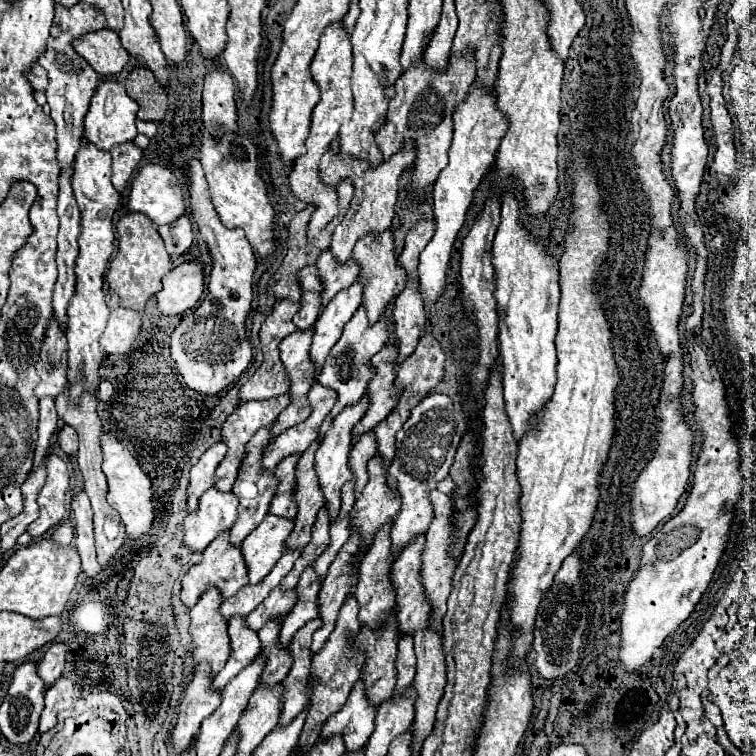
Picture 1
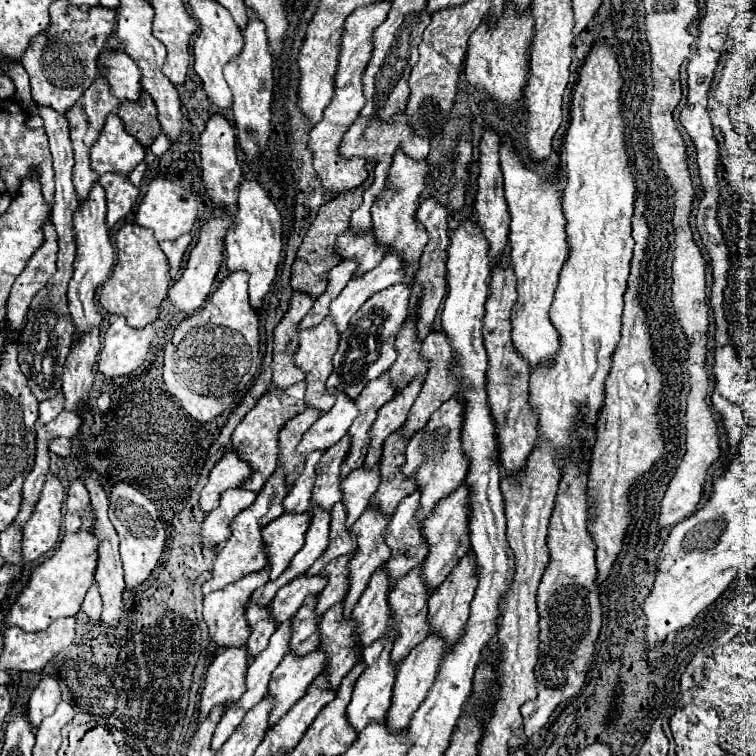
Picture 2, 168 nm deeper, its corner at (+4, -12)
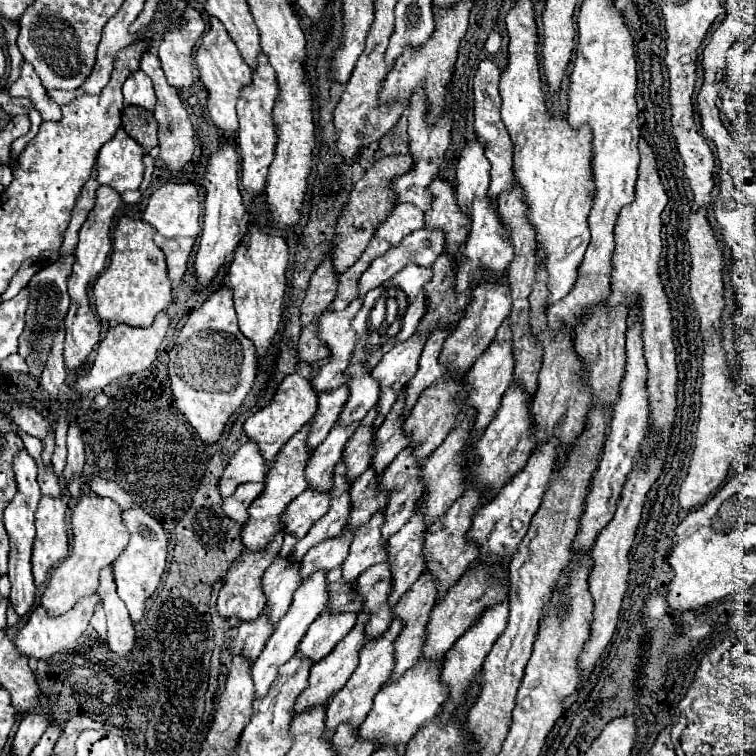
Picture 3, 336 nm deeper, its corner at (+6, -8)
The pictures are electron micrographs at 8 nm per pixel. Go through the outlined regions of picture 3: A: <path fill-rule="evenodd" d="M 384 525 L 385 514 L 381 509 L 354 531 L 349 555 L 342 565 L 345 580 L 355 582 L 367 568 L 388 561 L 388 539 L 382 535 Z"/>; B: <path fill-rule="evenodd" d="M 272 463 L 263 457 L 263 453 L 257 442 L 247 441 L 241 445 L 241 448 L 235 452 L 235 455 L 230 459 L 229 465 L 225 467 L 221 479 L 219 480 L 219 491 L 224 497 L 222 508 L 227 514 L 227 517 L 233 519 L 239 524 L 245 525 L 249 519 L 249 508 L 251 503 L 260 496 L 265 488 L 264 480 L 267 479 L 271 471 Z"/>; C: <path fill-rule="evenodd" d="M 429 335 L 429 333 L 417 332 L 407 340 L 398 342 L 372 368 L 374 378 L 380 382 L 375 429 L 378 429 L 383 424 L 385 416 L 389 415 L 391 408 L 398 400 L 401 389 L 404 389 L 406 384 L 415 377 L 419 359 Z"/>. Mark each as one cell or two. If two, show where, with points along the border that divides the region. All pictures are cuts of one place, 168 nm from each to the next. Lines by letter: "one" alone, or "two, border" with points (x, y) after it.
A: one
B: two, border (263, 483), (261, 481), (241, 483), (224, 498)
C: one

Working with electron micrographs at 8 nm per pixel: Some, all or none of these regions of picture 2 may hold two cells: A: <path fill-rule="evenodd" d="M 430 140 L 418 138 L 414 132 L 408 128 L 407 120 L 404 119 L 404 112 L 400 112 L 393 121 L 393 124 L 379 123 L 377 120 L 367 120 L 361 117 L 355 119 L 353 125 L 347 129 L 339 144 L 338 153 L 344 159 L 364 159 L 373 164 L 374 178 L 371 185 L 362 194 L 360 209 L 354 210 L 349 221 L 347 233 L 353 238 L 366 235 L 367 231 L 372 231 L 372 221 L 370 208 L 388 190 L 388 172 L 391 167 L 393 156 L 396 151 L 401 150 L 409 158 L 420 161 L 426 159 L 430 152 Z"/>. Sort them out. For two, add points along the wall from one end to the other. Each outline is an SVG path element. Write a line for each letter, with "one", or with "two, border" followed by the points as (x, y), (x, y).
A: one

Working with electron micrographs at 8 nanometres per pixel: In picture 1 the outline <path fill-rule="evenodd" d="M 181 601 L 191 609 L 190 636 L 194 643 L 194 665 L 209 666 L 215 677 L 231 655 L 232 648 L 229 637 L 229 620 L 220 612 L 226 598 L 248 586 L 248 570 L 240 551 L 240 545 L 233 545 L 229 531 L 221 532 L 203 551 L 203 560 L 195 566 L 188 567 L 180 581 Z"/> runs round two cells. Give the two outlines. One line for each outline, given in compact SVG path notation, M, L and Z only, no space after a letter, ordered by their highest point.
M229 531L221 532L215 540L211 541L211 544L203 551L203 560L195 566L188 567L182 575L180 581L181 586L181 601L187 607L193 607L199 598L202 596L206 588L215 586L220 591L222 600L234 596L234 594L248 586L248 570L246 563L240 551L240 545L233 545L230 541Z
M215 586L206 588L199 601L190 607L190 636L192 643L194 643L194 665L209 666L212 675L215 677L224 665L227 663L228 657L231 655L232 648L229 637L229 620L224 619L222 612L220 612L221 605L224 600L220 596L220 591Z

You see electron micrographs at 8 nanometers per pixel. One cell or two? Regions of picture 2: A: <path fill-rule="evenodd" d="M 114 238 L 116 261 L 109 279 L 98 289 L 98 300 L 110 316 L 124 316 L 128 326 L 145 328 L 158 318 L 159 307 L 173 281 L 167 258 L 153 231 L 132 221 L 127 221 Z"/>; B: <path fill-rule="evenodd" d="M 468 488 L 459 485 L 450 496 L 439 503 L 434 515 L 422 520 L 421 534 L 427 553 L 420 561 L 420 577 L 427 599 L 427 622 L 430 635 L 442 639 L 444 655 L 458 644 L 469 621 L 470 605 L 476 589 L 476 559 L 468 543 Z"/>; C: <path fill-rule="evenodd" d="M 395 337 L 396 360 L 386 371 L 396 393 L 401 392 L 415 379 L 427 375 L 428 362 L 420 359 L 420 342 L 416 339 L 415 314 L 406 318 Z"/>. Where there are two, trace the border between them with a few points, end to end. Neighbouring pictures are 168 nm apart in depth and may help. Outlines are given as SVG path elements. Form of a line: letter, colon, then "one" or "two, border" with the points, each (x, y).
A: one
B: two, border (469, 552), (452, 568), (450, 574), (429, 596)
C: one

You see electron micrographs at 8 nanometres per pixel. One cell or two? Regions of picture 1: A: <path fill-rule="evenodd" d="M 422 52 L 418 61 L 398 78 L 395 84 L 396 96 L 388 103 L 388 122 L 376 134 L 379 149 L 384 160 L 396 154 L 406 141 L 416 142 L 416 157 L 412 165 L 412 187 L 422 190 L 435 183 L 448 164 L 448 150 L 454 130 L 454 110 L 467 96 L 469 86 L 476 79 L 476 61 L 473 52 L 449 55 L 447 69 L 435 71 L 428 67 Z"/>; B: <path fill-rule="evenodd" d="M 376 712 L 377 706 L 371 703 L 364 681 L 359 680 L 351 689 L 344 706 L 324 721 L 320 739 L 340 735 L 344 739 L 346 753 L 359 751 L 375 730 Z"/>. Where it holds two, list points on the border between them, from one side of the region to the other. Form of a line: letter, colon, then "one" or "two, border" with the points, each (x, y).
A: one
B: one

